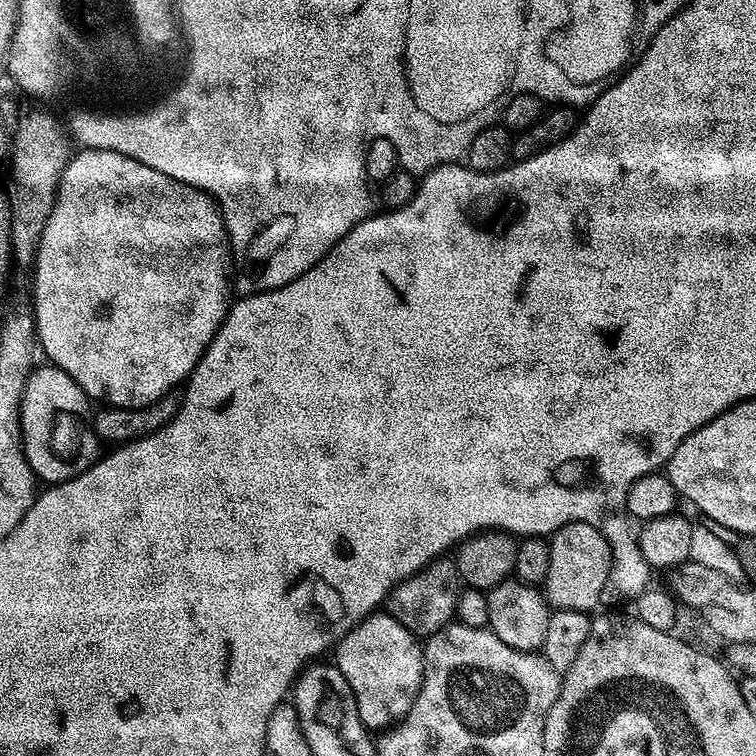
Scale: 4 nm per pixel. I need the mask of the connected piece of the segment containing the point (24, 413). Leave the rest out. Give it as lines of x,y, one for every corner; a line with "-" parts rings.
41,366
28,377
24,400
20,404
20,438
24,441
24,453
30,462
33,472
41,481
49,485
60,483
61,480
69,480
78,474
82,474
91,464
101,459
102,441
96,435
95,427
84,419
88,416
88,408
84,403
89,403
90,397
66,374
66,370
55,366

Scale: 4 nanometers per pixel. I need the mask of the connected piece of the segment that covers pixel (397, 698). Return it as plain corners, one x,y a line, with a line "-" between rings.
387,614
367,616
338,641
335,652
335,666
350,682
365,728
387,729
408,712
424,677
424,649
402,622

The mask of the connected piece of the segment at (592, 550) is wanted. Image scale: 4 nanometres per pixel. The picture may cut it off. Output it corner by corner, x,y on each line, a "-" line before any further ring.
563,524
550,536
549,569
542,583
543,595
553,609
591,613
604,588
606,592
609,587
608,575
611,569
612,551
601,532
589,524

